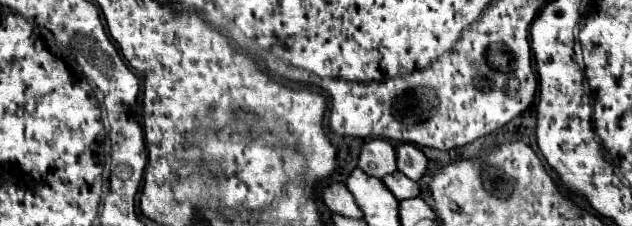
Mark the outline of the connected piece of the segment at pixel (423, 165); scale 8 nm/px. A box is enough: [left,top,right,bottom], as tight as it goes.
[396,144,428,180]

